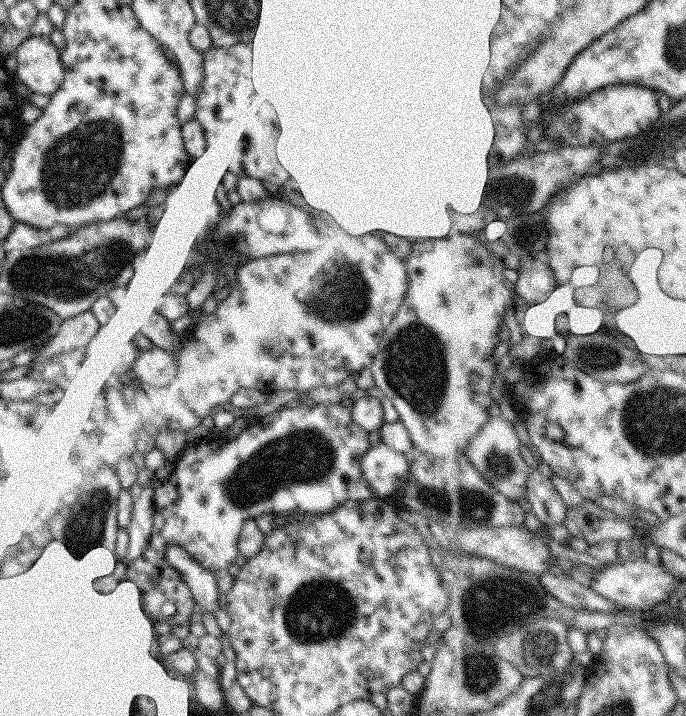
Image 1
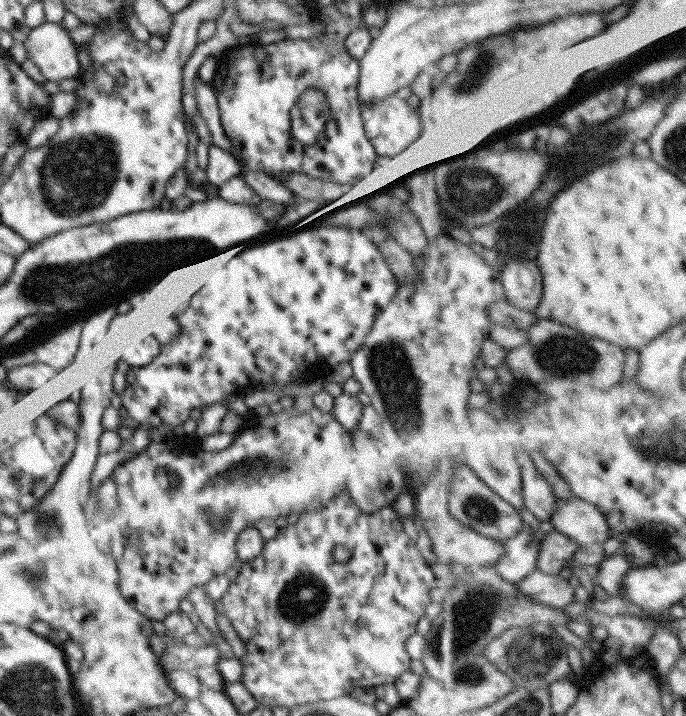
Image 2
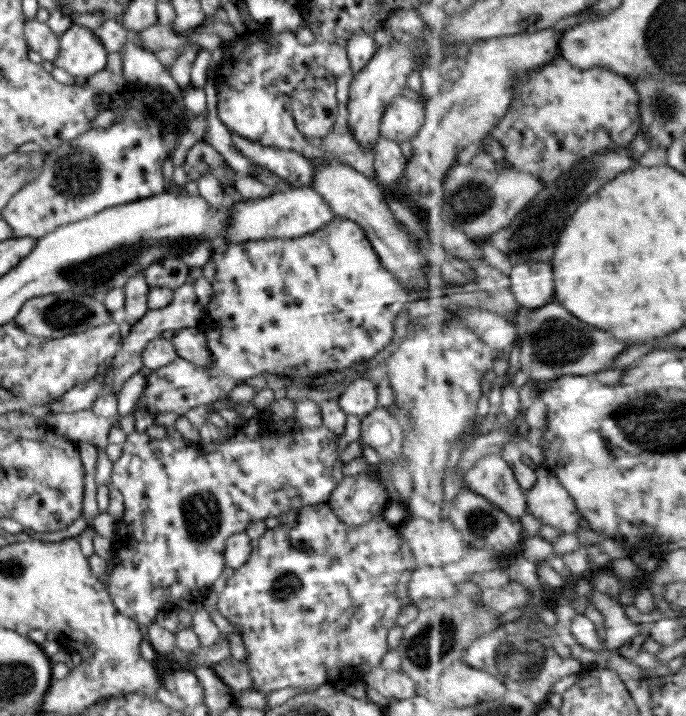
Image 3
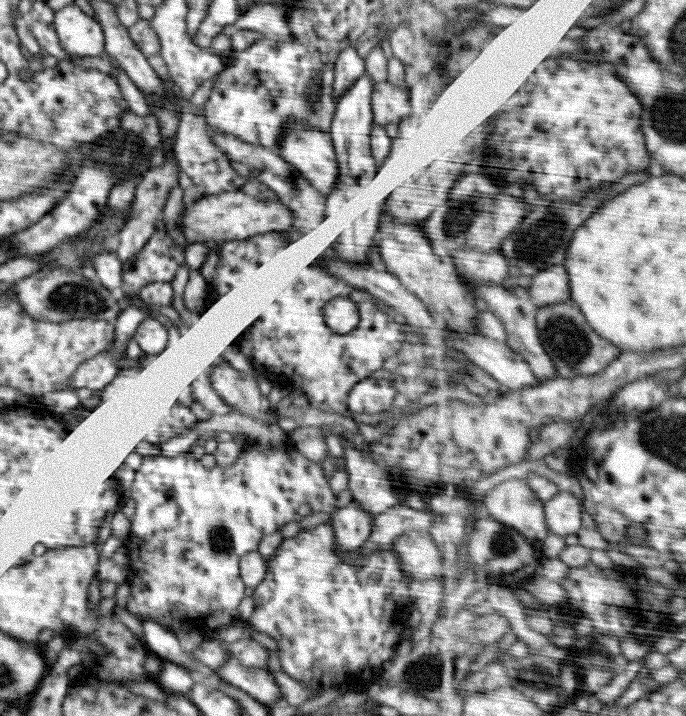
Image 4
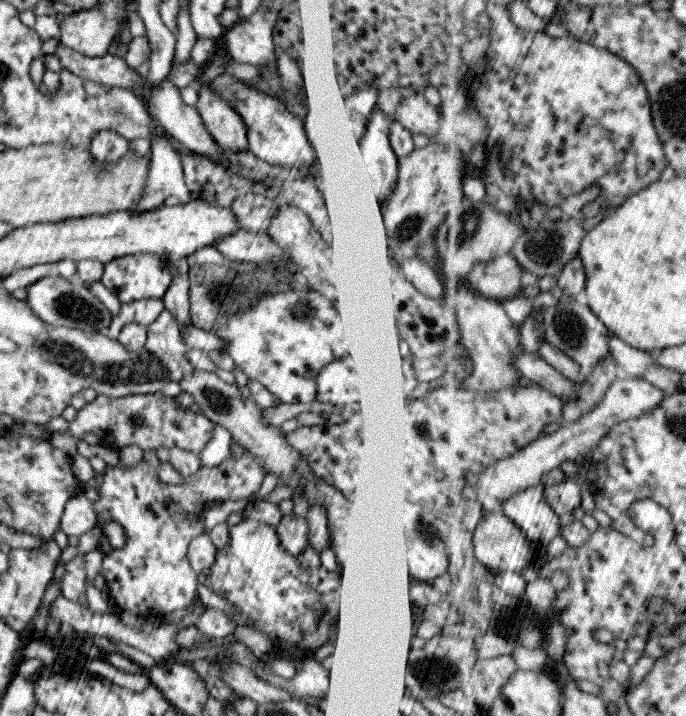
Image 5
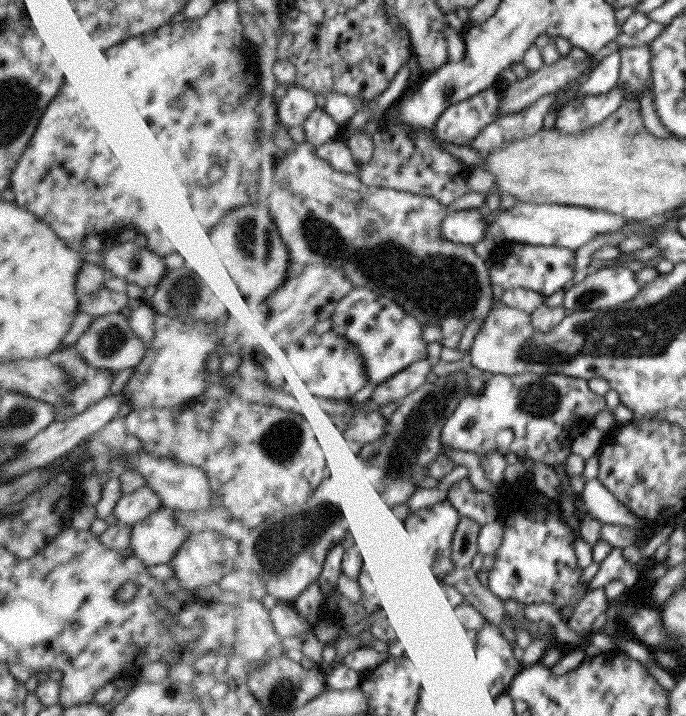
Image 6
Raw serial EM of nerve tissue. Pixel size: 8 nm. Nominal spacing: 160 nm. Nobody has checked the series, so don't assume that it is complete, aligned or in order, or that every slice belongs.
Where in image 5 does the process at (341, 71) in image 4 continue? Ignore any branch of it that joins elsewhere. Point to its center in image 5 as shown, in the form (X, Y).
(353, 113)

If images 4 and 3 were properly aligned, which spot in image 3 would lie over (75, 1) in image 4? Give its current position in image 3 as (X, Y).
(87, 13)

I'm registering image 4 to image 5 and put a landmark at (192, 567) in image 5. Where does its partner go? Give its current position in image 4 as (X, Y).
(240, 583)

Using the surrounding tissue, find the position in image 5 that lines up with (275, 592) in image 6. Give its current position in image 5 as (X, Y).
(432, 586)

